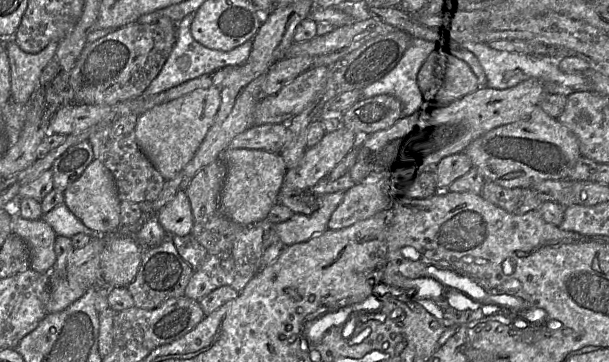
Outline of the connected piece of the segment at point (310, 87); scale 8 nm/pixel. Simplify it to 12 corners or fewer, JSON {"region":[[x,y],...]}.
{"region":[[311,67],[264,97],[255,125],[288,124],[323,91],[329,67]]}

